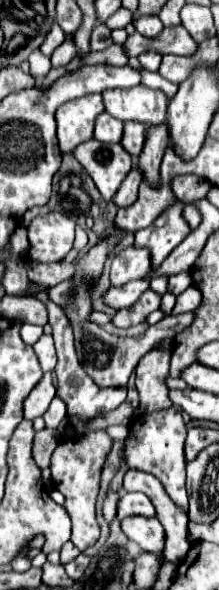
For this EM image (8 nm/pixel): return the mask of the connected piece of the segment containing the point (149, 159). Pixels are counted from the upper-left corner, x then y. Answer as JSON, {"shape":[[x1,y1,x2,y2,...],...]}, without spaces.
{"shape":[[166,123,146,127,146,141,140,153,140,169,146,181,152,179,158,183,158,167,168,143,170,143,170,133]]}

